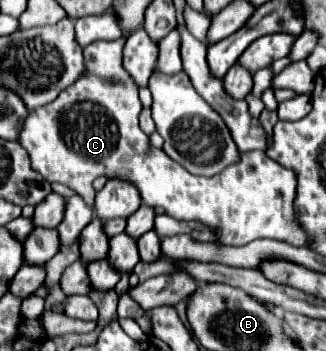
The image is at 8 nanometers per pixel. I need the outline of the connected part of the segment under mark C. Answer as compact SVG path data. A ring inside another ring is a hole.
M120 37L116 41L94 41L84 47L84 59L88 65L88 77L76 81L64 89L56 101L30 111L26 123L20 131L18 143L28 151L32 159L32 169L38 171L46 181L56 181L68 185L76 195L80 195L90 209L94 209L94 187L92 181L100 175L108 179L120 177L124 181L132 181L142 195L142 201L152 207L162 207L166 215L178 221L198 219L204 225L212 225L220 229L222 245L246 245L254 239L278 239L292 247L308 247L310 239L306 231L300 227L296 211L292 207L296 197L296 173L280 167L266 153L244 153L244 161L240 165L230 165L224 173L216 177L200 177L188 173L182 165L172 161L162 149L150 145L148 135L138 125L138 115L142 111L142 103L138 99L138 85L122 67L122 49L126 39Z

